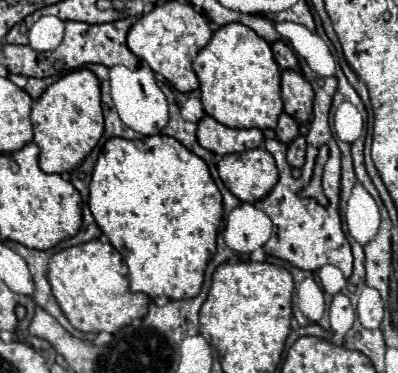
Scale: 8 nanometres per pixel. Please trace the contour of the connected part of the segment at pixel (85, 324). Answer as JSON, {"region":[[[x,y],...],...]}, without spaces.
{"region":[[[91,240],[53,254],[49,260],[47,280],[63,314],[71,326],[81,332],[97,334],[105,330],[113,334],[119,328],[131,324],[131,320],[143,318],[147,314],[149,296],[129,290],[123,256],[109,242],[105,244],[101,240]]]}

